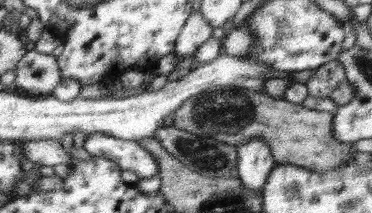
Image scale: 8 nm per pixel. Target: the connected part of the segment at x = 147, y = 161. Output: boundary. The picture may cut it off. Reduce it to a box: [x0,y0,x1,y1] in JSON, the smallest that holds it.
[83,133,158,178]

